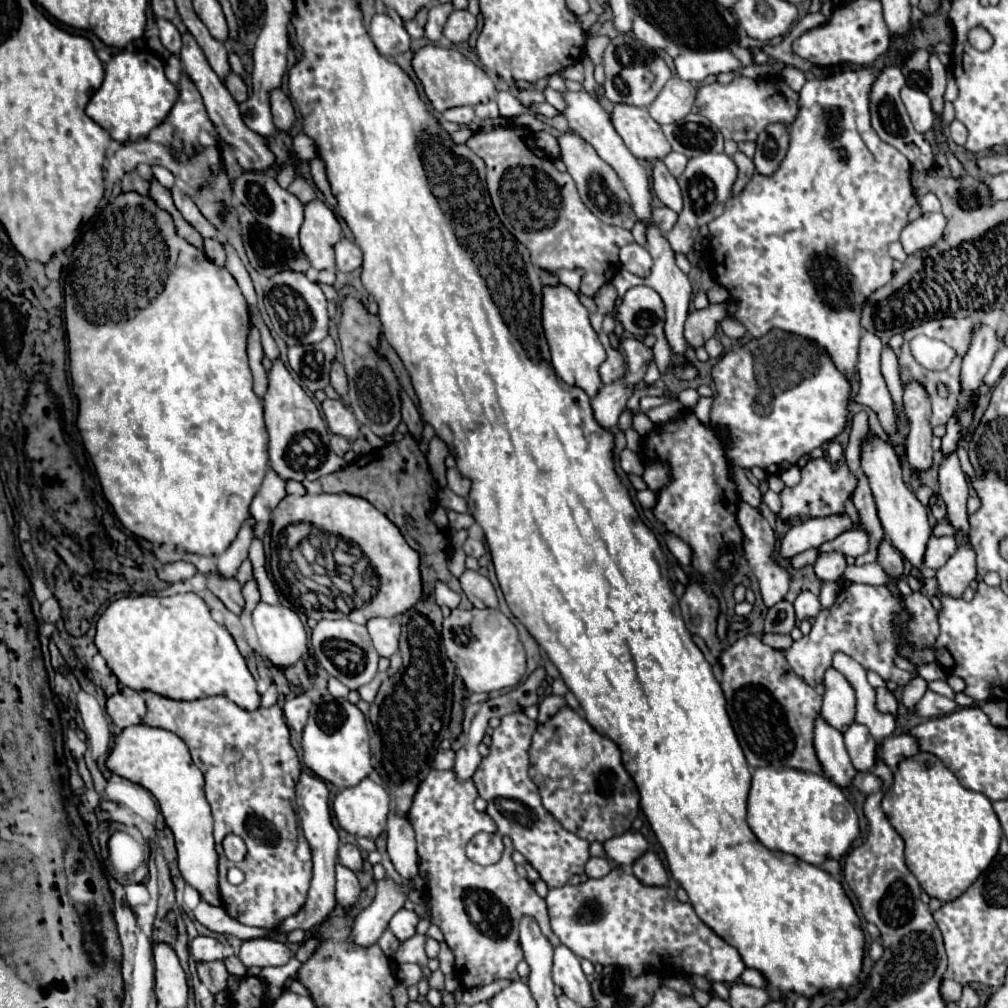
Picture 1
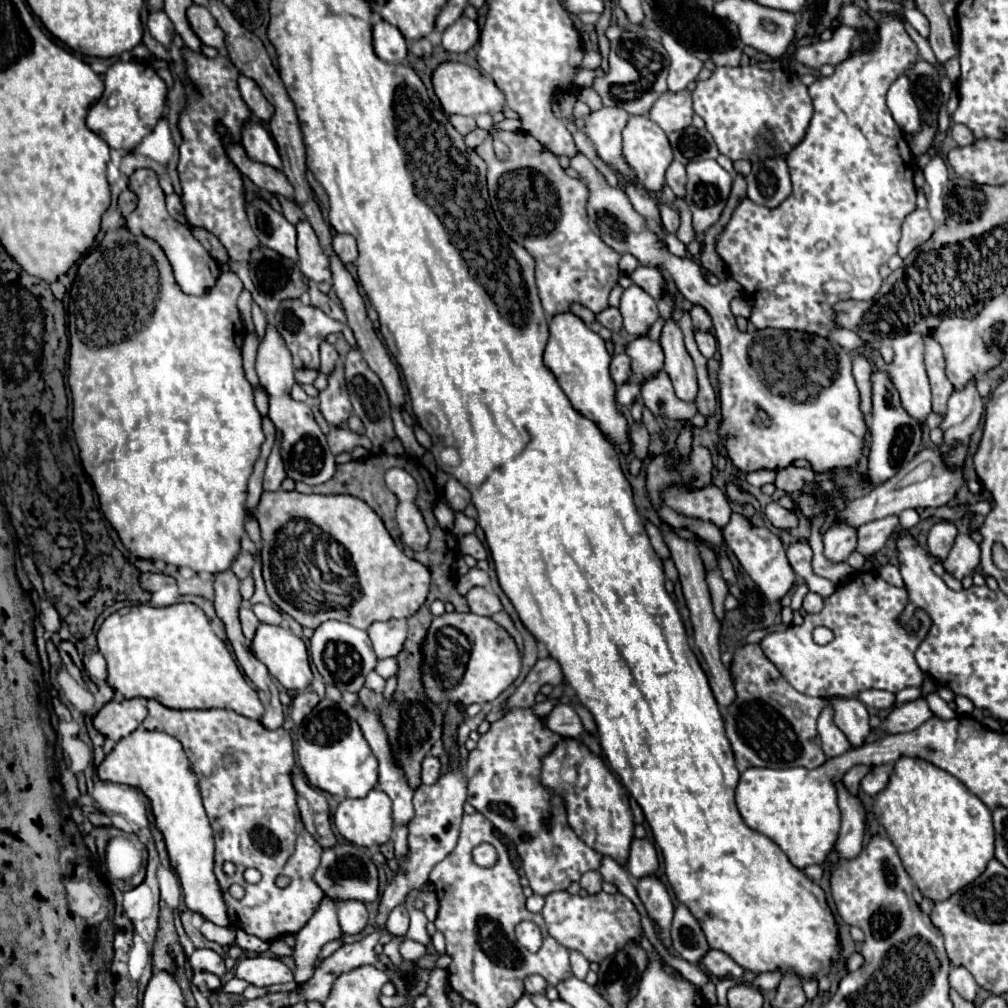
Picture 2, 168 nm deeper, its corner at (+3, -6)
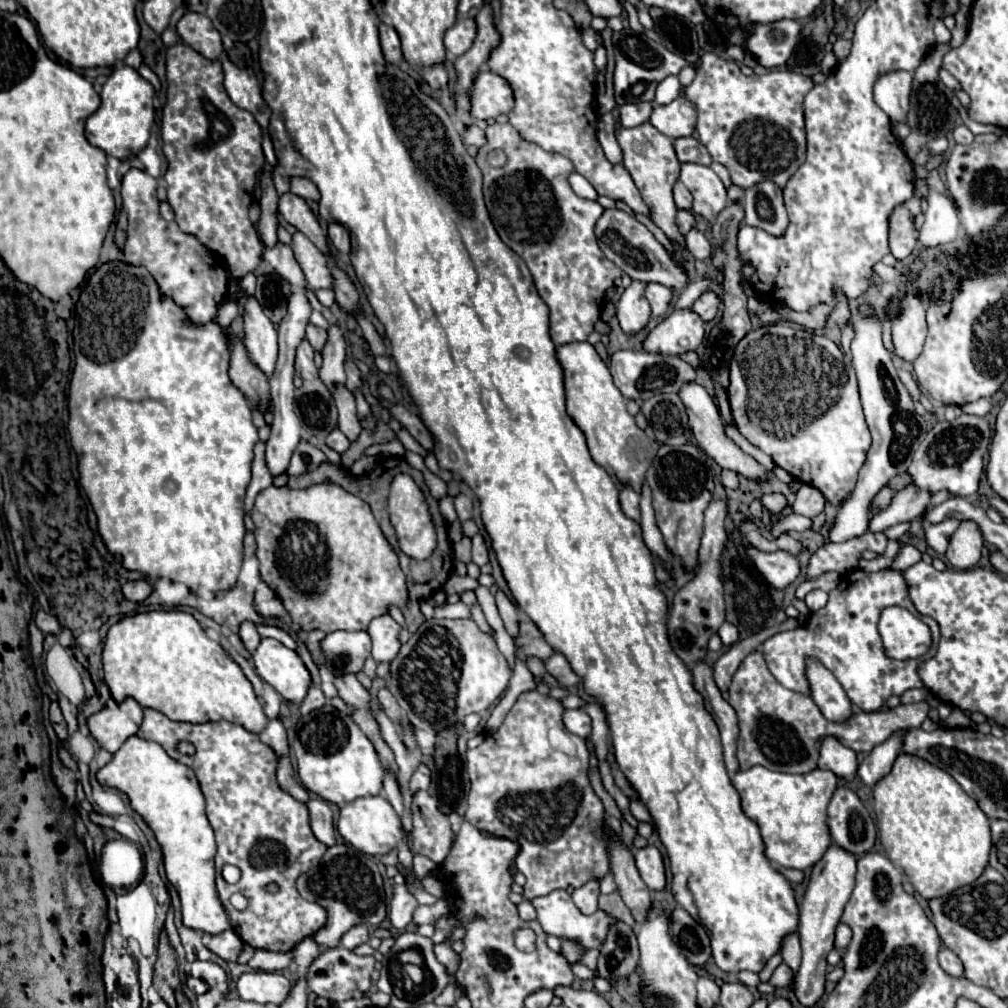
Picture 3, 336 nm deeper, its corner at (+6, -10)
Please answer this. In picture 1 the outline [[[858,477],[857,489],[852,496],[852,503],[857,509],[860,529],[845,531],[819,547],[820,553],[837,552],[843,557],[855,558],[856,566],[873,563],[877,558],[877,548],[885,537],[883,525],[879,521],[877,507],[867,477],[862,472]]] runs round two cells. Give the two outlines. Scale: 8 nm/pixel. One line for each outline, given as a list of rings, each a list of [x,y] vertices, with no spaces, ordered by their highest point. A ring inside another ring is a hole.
[[[862,472],[856,475],[858,483],[852,496],[852,503],[857,509],[860,527],[866,529],[869,539],[867,553],[856,556],[854,563],[856,566],[864,566],[864,564],[876,561],[877,548],[882,538],[885,537],[885,531],[879,521],[877,507],[867,477]]]
[[[866,529],[845,531],[842,535],[837,536],[834,540],[830,540],[819,547],[820,553],[837,552],[842,553],[843,557],[853,557],[867,553],[868,535]]]

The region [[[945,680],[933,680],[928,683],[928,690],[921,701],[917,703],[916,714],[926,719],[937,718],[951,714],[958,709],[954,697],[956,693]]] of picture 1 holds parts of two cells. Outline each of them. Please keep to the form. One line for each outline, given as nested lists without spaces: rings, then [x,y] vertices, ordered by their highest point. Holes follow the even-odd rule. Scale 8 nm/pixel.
[[[933,680],[928,683],[928,689],[933,692],[937,692],[937,694],[941,694],[942,696],[946,696],[946,698],[954,699],[956,693],[951,690],[951,686],[947,684],[948,682],[945,680]]]
[[[928,689],[917,703],[916,714],[926,720],[951,714],[955,709],[958,709],[955,699],[946,698]]]

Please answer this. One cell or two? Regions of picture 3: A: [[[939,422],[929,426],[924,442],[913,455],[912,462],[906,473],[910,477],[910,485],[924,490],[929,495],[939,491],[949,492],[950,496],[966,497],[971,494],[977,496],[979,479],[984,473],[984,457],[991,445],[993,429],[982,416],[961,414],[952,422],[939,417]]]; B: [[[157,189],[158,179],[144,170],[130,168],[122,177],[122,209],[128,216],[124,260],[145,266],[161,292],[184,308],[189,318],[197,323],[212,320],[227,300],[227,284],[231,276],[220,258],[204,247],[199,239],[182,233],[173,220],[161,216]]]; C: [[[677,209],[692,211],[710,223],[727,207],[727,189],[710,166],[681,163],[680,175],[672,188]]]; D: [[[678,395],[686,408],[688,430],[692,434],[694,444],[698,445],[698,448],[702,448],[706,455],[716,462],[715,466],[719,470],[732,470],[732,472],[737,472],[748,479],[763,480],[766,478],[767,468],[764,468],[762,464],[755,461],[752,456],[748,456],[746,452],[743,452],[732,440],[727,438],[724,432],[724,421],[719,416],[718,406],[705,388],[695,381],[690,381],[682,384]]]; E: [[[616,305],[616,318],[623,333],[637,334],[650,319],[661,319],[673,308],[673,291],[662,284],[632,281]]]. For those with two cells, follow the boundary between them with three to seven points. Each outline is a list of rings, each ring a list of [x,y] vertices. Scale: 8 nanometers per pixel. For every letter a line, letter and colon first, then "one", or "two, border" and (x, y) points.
A: one
B: one
C: two, border (678, 180), (691, 194), (692, 210)
D: one
E: two, border (645, 283), (643, 295), (650, 306), (652, 317)

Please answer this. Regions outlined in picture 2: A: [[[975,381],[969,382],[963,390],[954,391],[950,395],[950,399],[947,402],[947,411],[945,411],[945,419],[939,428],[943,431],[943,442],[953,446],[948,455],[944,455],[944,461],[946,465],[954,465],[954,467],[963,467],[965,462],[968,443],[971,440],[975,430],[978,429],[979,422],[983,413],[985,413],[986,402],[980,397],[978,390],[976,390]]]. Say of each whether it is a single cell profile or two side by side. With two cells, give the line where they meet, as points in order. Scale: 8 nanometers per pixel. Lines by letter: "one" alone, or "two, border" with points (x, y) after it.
A: one

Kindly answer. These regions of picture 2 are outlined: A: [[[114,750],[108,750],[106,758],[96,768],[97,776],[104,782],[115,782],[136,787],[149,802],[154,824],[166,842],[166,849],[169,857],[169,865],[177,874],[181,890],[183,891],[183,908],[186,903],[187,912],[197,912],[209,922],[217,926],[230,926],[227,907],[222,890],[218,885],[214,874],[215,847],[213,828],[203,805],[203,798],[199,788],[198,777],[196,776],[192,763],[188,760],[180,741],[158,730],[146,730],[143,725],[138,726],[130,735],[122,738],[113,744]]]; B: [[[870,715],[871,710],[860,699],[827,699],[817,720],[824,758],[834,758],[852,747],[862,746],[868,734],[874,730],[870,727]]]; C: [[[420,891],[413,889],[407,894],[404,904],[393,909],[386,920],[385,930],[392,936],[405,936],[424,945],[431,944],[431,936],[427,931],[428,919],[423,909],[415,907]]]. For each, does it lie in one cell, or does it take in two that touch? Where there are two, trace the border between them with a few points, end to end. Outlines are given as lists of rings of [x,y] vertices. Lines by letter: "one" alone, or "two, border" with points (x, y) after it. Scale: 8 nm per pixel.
A: one
B: two, border (825, 704), (832, 711), (833, 723), (853, 746)
C: two, border (402, 905), (406, 908), (408, 914), (408, 927), (405, 935)

